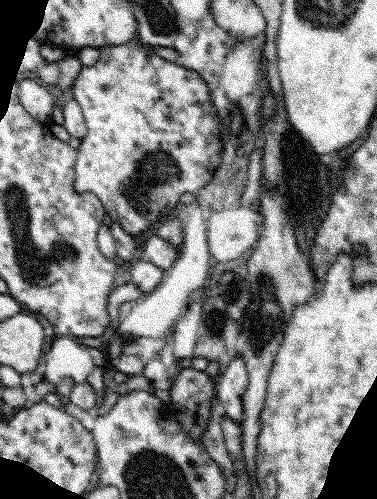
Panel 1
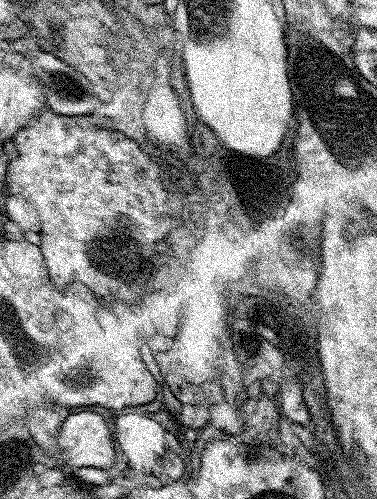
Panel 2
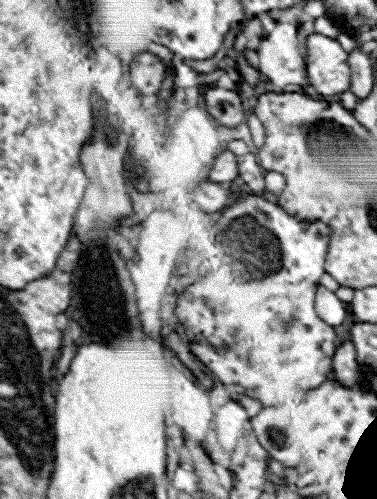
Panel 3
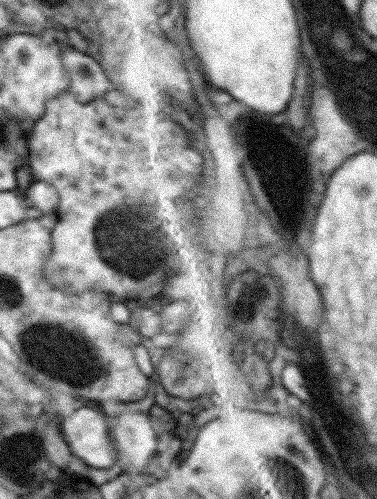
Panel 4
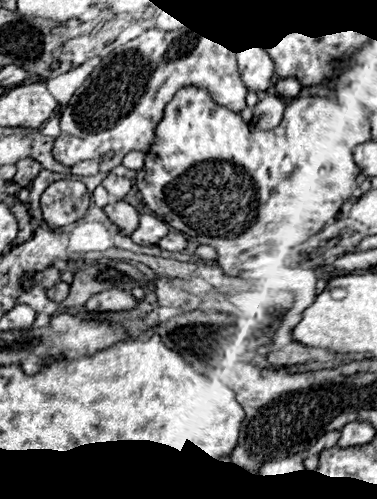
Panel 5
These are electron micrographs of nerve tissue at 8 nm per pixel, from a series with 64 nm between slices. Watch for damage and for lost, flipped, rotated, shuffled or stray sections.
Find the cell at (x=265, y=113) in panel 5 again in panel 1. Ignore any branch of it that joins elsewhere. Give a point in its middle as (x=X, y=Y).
(x=75, y=125)

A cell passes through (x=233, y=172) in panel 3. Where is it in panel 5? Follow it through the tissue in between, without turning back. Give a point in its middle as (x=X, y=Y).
(x=122, y=214)

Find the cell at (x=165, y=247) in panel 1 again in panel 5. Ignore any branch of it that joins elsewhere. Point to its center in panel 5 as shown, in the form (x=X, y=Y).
(x=152, y=227)

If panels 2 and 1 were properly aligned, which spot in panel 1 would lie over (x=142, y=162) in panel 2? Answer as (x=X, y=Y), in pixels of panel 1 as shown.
(x=208, y=107)

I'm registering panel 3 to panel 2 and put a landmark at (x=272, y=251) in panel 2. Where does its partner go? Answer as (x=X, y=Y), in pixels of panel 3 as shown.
(x=118, y=233)

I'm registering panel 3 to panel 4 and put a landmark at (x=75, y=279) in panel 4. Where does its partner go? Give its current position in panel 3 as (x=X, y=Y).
(x=310, y=223)

